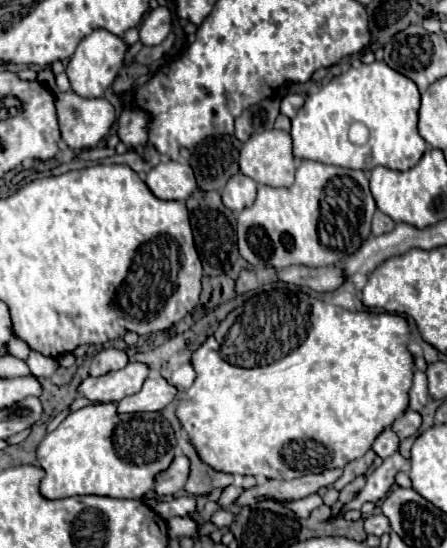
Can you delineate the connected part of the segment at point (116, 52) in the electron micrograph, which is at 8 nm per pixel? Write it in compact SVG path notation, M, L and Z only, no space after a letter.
M97 30L89 34L85 40L81 40L75 54L69 58L65 66L65 74L71 82L71 90L83 98L103 96L103 92L113 84L117 72L123 68L121 56L125 56L125 48L127 44L119 36L113 36L111 32L105 30Z

